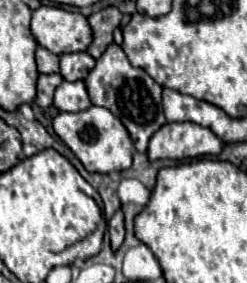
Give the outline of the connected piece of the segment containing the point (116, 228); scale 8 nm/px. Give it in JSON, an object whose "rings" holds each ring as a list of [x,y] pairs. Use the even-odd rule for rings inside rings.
{"rings":[[[116,210],[112,220],[108,222],[108,232],[110,232],[110,242],[112,242],[112,248],[118,250],[118,246],[122,244],[124,240],[124,214],[122,210]]]}

